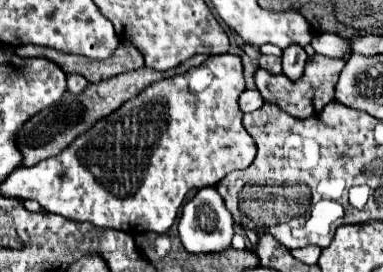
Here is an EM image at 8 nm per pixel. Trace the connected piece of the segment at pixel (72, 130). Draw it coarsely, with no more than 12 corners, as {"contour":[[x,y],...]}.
{"contour":[[141,67],[63,99],[17,133],[23,165],[67,149],[99,119],[155,81],[181,75]]}

